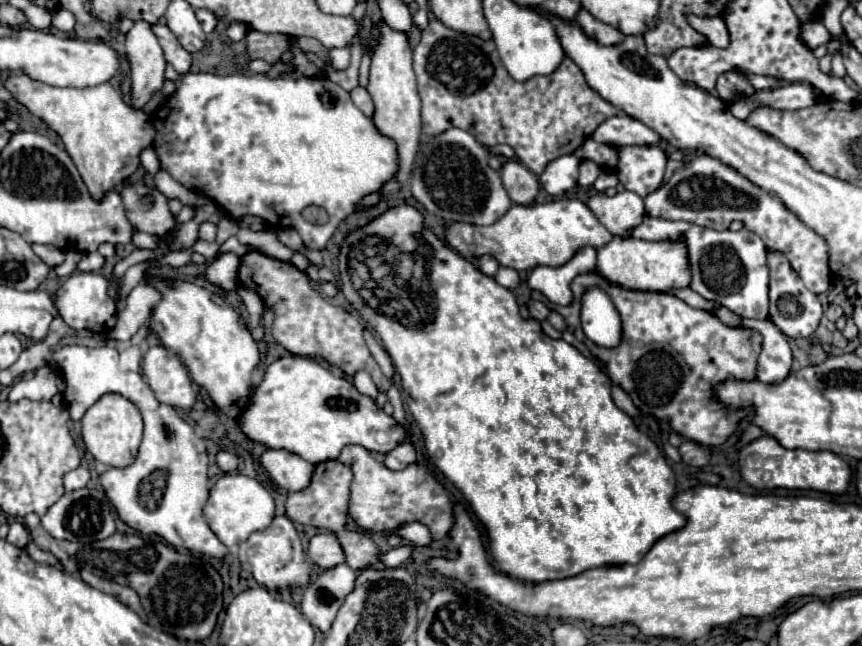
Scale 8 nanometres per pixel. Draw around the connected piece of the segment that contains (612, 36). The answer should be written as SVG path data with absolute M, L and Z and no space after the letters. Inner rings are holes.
M581 10L581 12L577 14L577 24L581 26L581 30L583 30L589 38L593 38L593 40L595 40L597 44L601 44L601 46L621 44L623 38L625 38L617 28L595 20L587 10Z

